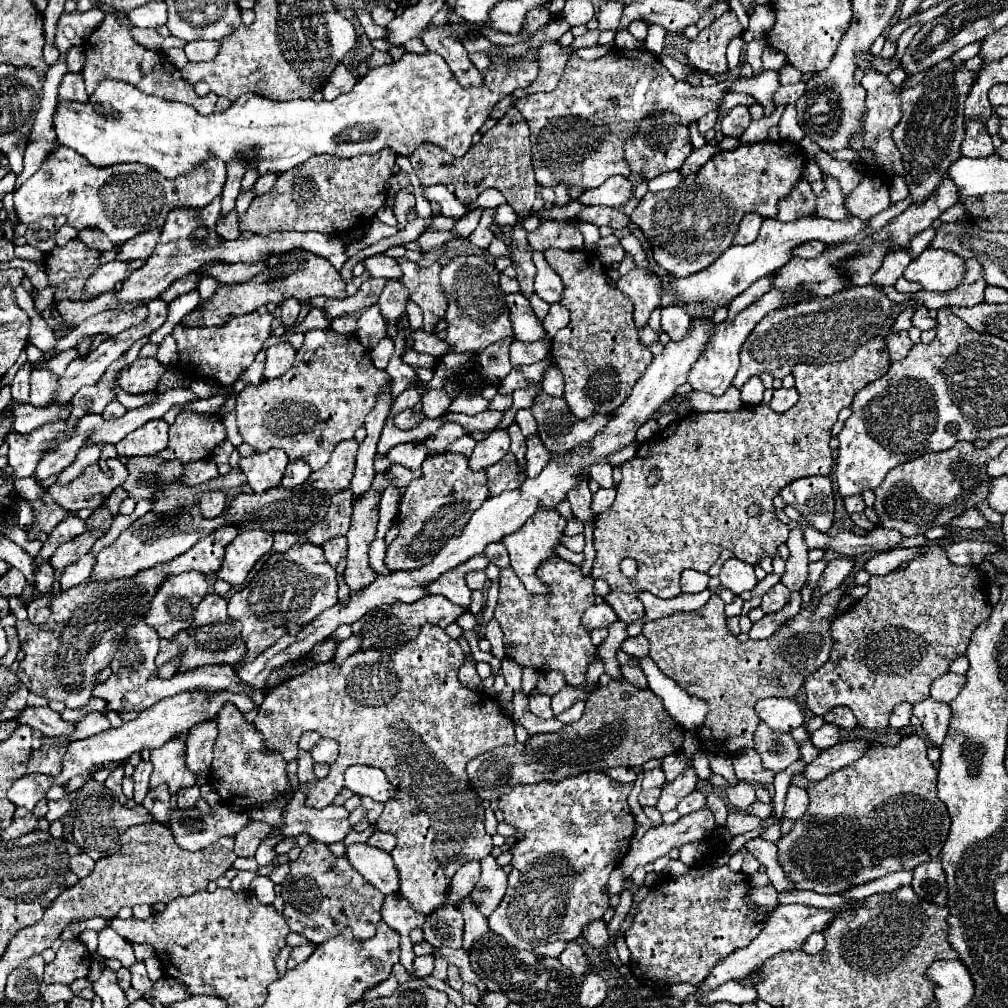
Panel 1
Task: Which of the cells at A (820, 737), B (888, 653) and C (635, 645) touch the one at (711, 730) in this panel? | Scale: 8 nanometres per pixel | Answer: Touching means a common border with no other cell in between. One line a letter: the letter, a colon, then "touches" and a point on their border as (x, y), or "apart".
A: apart
B: touches (830, 648)
C: touches (648, 642)

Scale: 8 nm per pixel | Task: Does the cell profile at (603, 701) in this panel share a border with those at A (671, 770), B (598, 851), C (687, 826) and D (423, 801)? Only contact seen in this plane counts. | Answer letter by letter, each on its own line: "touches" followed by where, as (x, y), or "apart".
A: touches (670, 753)
B: touches (549, 779)
C: apart
D: touches (477, 756)

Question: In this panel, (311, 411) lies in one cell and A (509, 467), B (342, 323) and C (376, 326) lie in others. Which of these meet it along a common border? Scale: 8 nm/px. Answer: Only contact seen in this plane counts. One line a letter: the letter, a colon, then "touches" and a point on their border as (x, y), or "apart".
A: apart
B: touches (340, 332)
C: touches (361, 342)

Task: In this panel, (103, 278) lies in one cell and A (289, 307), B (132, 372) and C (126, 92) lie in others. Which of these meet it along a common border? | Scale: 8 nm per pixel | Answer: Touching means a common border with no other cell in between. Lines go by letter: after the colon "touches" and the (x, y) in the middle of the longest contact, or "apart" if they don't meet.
A: apart
B: apart
C: apart

